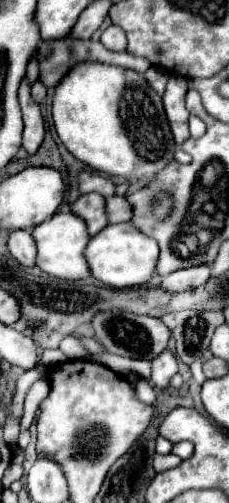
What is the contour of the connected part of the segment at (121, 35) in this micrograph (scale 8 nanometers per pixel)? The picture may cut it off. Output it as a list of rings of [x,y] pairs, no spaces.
[[[109,25],[103,33],[101,33],[101,43],[105,47],[111,47],[113,51],[123,51],[127,47],[127,37],[125,31],[117,25]]]

